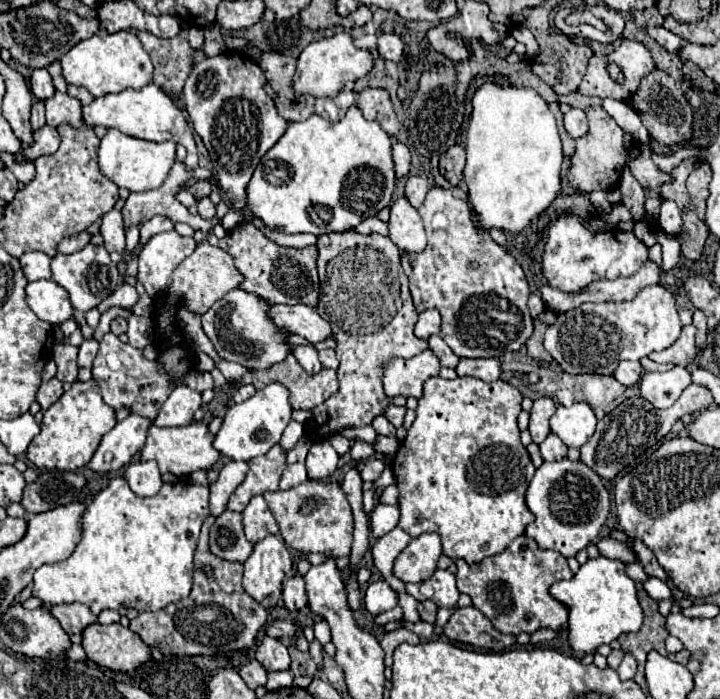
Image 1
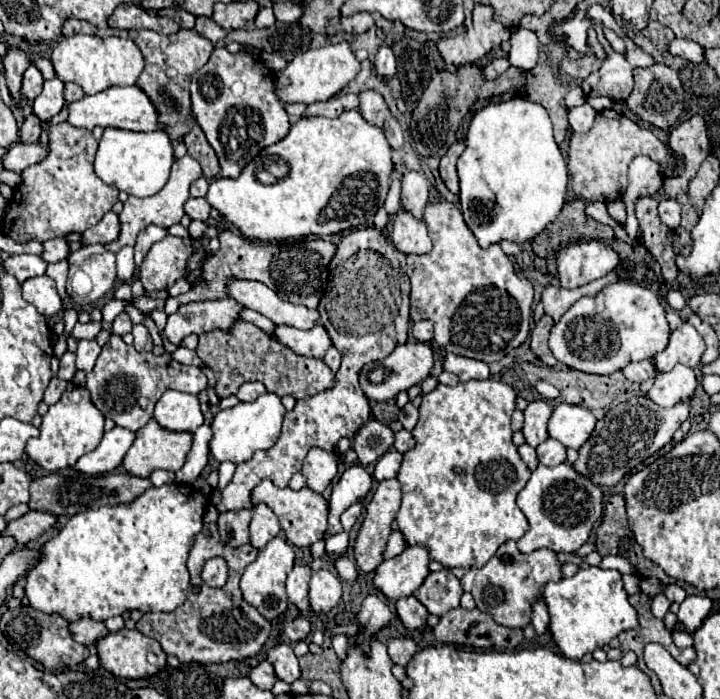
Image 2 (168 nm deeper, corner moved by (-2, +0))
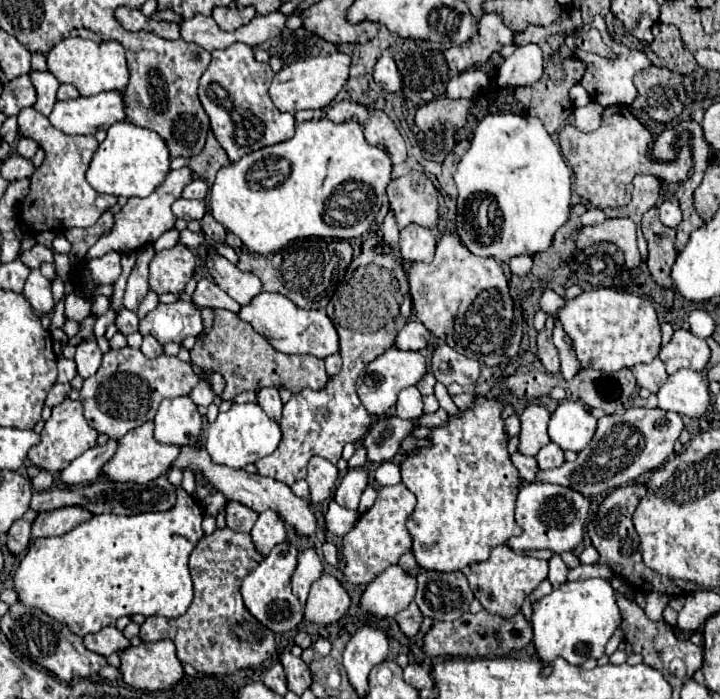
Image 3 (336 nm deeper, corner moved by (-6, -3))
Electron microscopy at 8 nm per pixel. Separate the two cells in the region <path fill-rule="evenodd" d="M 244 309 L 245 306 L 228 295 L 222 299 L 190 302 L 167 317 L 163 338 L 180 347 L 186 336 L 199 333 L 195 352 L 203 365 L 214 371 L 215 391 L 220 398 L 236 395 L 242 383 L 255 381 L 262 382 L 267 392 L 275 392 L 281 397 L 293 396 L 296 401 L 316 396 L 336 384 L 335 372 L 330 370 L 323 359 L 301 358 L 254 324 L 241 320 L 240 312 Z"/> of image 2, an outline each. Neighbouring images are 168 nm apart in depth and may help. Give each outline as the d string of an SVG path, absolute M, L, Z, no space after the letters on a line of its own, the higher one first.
M228 295L222 299L190 302L167 317L163 338L180 347L182 340L190 334L212 330L228 332L236 322L241 321L240 312L244 309L245 306Z
M238 321L228 332L212 330L199 333L198 346L195 349L203 365L209 366L216 376L215 391L220 398L236 395L242 383L262 382L267 392L284 396L293 396L297 400L311 398L336 384L335 372L323 362L323 359L301 358L288 346L270 338L260 328L250 322Z

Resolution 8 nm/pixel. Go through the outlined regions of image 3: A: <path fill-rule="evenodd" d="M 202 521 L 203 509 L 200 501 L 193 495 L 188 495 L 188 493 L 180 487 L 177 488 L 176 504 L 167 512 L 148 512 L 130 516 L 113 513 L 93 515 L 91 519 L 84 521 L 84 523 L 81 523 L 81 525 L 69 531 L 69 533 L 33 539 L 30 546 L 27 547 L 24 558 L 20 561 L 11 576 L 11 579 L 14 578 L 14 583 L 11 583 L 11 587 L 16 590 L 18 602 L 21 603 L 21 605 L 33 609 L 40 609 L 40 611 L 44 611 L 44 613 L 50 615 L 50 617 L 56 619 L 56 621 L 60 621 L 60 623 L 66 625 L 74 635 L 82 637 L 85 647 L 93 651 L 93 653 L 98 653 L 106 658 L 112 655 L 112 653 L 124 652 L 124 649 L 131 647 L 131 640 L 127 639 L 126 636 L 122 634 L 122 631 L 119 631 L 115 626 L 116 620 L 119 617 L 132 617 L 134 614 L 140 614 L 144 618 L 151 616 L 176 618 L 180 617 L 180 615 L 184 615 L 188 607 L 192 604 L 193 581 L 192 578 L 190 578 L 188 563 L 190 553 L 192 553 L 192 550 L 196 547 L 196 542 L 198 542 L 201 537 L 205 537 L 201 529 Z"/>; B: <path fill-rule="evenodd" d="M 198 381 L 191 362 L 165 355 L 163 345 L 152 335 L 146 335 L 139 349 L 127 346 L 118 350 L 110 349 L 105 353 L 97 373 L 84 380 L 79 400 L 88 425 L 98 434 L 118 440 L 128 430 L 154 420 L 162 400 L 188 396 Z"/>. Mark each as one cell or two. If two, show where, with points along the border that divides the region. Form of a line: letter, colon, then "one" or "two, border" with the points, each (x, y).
A: two, border (114, 626), (104, 626), (96, 632), (86, 634), (83, 638)
B: two, border (139, 348), (149, 358), (163, 354)

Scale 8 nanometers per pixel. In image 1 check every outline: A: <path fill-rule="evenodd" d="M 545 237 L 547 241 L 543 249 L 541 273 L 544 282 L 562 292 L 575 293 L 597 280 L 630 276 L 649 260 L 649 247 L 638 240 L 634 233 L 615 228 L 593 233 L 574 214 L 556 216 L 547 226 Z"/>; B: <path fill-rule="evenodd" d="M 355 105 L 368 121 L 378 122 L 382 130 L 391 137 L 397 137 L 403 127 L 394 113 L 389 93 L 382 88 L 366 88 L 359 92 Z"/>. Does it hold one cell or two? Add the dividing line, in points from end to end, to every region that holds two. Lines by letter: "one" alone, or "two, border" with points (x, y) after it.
A: one
B: one

